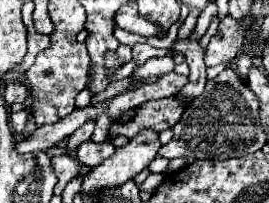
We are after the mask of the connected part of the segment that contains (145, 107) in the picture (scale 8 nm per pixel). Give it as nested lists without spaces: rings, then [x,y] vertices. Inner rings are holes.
[[[175,96],[145,102],[145,104],[137,106],[133,120],[129,120],[125,124],[111,122],[109,136],[123,134],[127,138],[133,138],[137,132],[141,132],[145,128],[155,130],[155,132],[163,132],[163,130],[171,128],[173,124],[177,124],[177,120],[181,120],[181,112],[185,110],[185,106],[187,104],[181,104]]]

